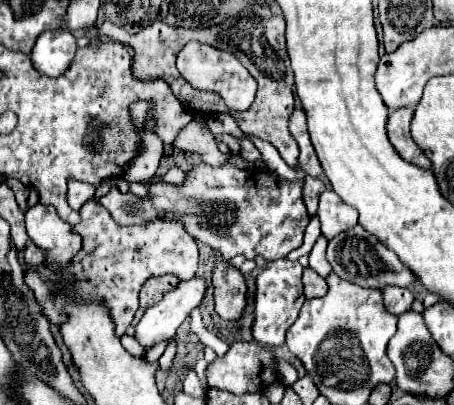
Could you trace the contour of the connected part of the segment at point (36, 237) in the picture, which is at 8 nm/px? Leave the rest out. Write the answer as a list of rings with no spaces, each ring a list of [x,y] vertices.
[[[32,206],[26,212],[26,232],[30,240],[46,252],[46,266],[68,266],[82,246],[82,238],[56,214],[54,206]]]

